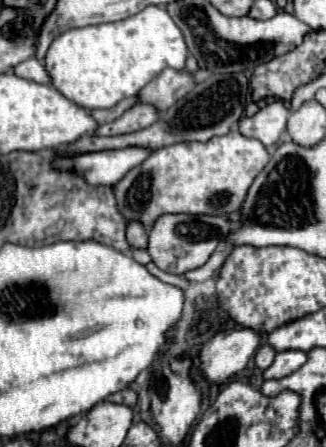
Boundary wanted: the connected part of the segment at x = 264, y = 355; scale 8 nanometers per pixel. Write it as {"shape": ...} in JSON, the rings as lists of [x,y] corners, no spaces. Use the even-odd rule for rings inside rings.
{"shape":[[[262,345],[254,357],[256,361],[256,367],[260,367],[262,371],[268,369],[272,363],[274,363],[274,357],[276,357],[276,349],[272,345]]]}

